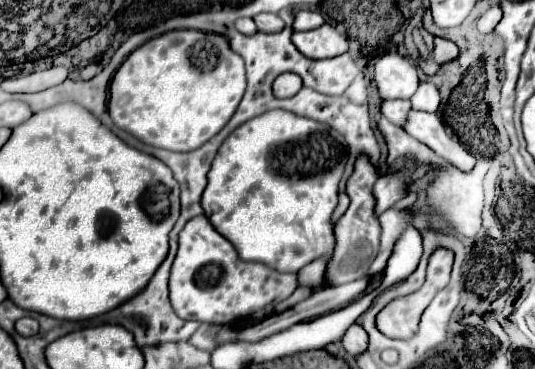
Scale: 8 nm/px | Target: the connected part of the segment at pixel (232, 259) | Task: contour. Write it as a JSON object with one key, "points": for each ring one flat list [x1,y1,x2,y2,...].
{"points":[[205,216,191,218,179,234,179,250,171,266,169,292,179,318,213,324,231,324,243,318,263,320,273,314,277,302,299,286,297,274,277,272,261,262,243,262,229,240,215,232]]}

